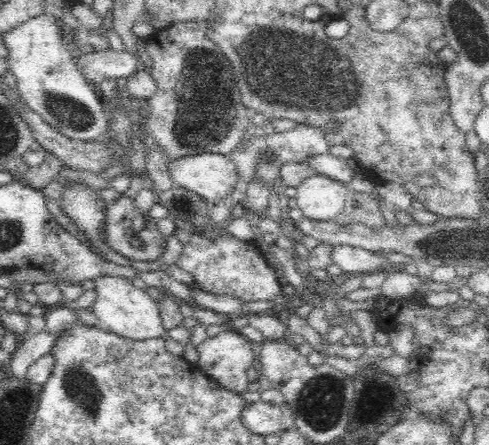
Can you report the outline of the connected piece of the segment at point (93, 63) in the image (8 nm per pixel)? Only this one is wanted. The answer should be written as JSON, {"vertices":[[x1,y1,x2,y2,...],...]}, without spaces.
{"vertices":[[109,48,107,50,84,52,75,57,75,64,85,80,97,86,104,79,129,78,137,72,136,66,141,63,132,53,126,51,116,51]]}

